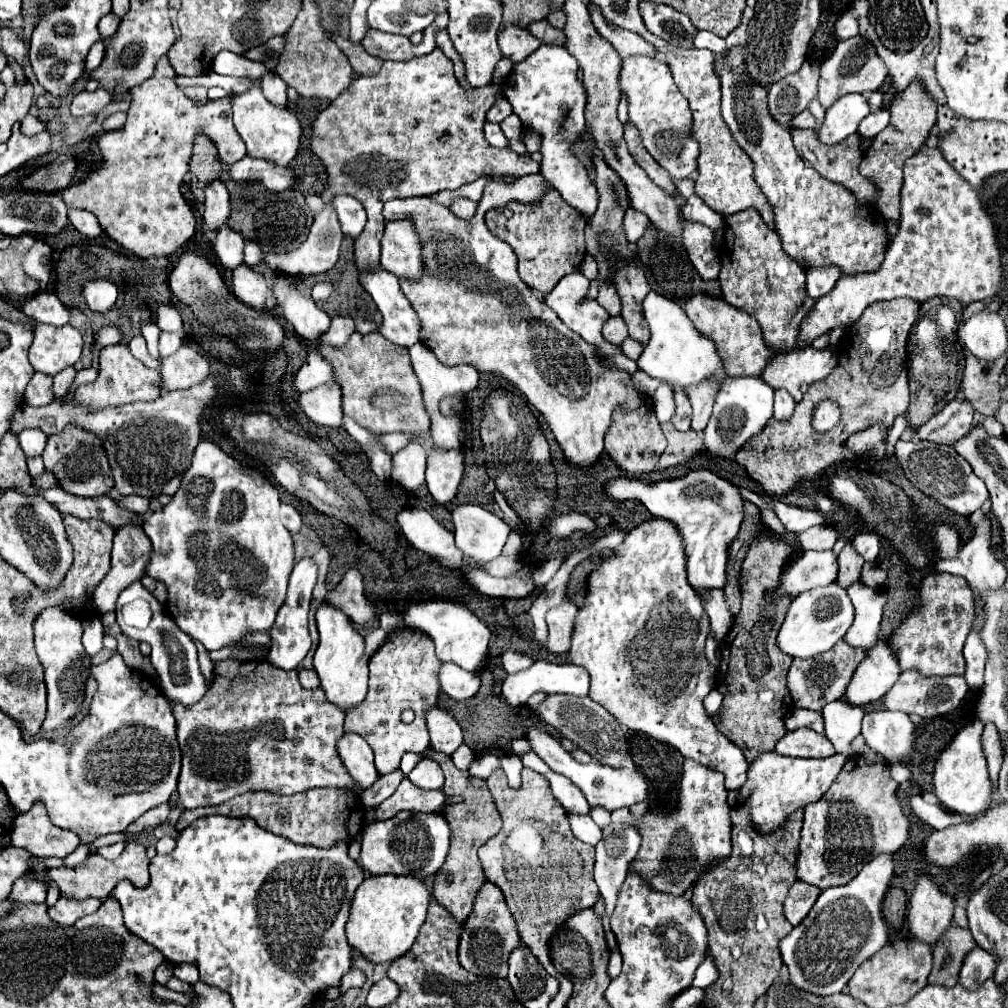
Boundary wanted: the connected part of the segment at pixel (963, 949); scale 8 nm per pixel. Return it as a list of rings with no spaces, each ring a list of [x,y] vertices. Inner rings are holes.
[[[951,927],[945,931],[945,937],[933,947],[933,969],[929,975],[929,985],[953,987],[959,981],[959,969],[963,965],[965,953],[975,947],[973,935],[969,929]]]

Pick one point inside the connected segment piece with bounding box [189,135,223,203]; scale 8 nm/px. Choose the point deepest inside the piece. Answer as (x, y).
(204, 166)

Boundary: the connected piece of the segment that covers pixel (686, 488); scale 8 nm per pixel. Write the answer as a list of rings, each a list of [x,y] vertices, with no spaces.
[[[699,469],[691,471],[683,479],[661,481],[655,485],[629,481],[627,499],[639,499],[651,515],[669,519],[677,525],[685,539],[689,585],[701,599],[707,599],[713,589],[723,589],[727,565],[725,549],[729,549],[729,541],[737,535],[743,517],[743,497],[739,487],[707,469]]]

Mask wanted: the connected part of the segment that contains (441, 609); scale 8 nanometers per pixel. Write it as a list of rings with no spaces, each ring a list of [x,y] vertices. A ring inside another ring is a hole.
[[[429,599],[415,601],[405,609],[405,621],[409,621],[411,629],[419,629],[427,633],[435,643],[435,653],[439,659],[457,663],[467,671],[479,671],[487,657],[491,631],[483,621],[479,621],[463,603],[451,599]]]

